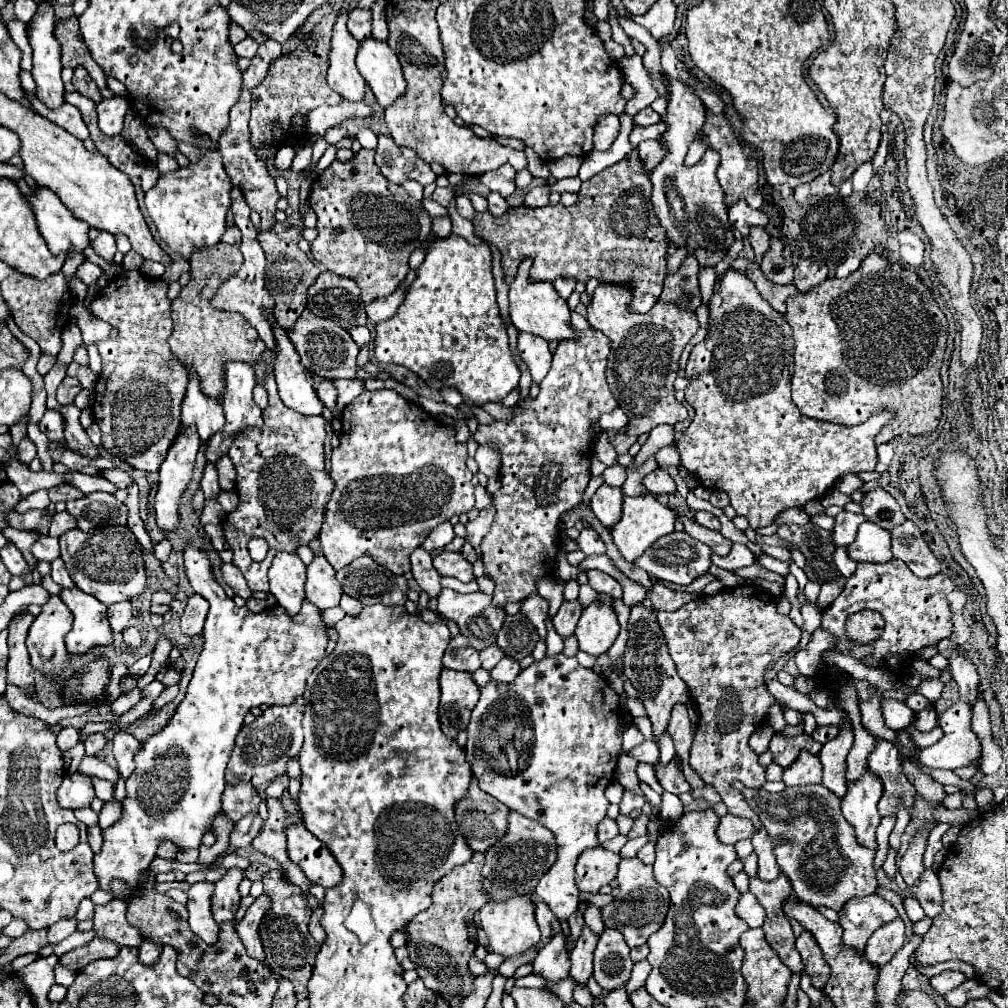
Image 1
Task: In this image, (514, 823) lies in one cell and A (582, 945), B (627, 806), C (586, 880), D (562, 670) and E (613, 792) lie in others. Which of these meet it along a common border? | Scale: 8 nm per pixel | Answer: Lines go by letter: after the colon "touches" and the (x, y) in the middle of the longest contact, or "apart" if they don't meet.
A: apart
B: apart
C: apart
D: touches (554, 839)
E: apart

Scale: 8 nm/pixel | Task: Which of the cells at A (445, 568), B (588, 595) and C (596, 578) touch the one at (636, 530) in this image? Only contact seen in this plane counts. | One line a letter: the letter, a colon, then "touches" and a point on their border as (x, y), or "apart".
A: apart
B: apart
C: apart

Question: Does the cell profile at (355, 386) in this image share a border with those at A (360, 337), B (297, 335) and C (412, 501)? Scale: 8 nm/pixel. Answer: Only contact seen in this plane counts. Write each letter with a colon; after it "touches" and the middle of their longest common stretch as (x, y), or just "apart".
A: apart
B: touches (344, 378)
C: touches (351, 401)

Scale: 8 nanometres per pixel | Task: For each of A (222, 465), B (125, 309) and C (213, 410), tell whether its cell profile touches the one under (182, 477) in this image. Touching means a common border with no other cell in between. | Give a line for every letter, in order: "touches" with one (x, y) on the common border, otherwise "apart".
A: apart
B: touches (168, 447)
C: touches (196, 429)

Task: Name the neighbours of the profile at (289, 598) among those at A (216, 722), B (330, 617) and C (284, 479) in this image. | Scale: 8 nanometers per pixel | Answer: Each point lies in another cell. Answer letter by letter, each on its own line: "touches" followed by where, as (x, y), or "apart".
A: touches (287, 613)
B: apart
C: touches (271, 565)

